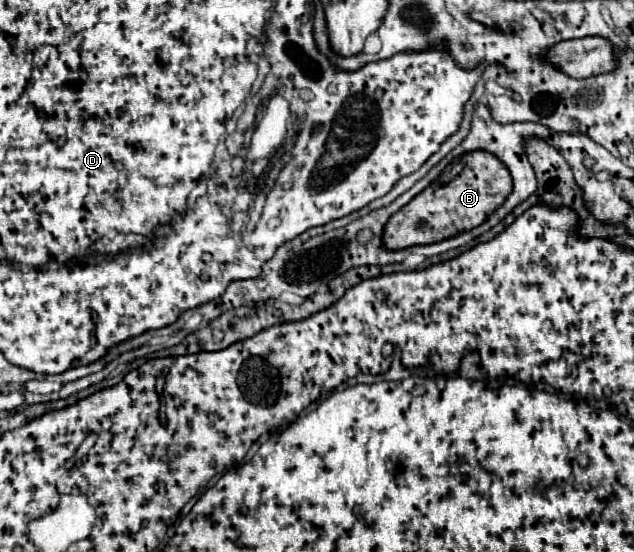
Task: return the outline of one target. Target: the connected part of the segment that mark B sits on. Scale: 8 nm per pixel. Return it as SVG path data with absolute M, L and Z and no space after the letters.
M472 151L464 155L464 173L460 173L448 185L436 189L426 187L408 205L396 211L382 233L382 243L388 251L406 249L412 245L428 245L450 239L462 231L470 231L486 221L486 217L498 209L512 191L512 177L508 169L486 151Z

